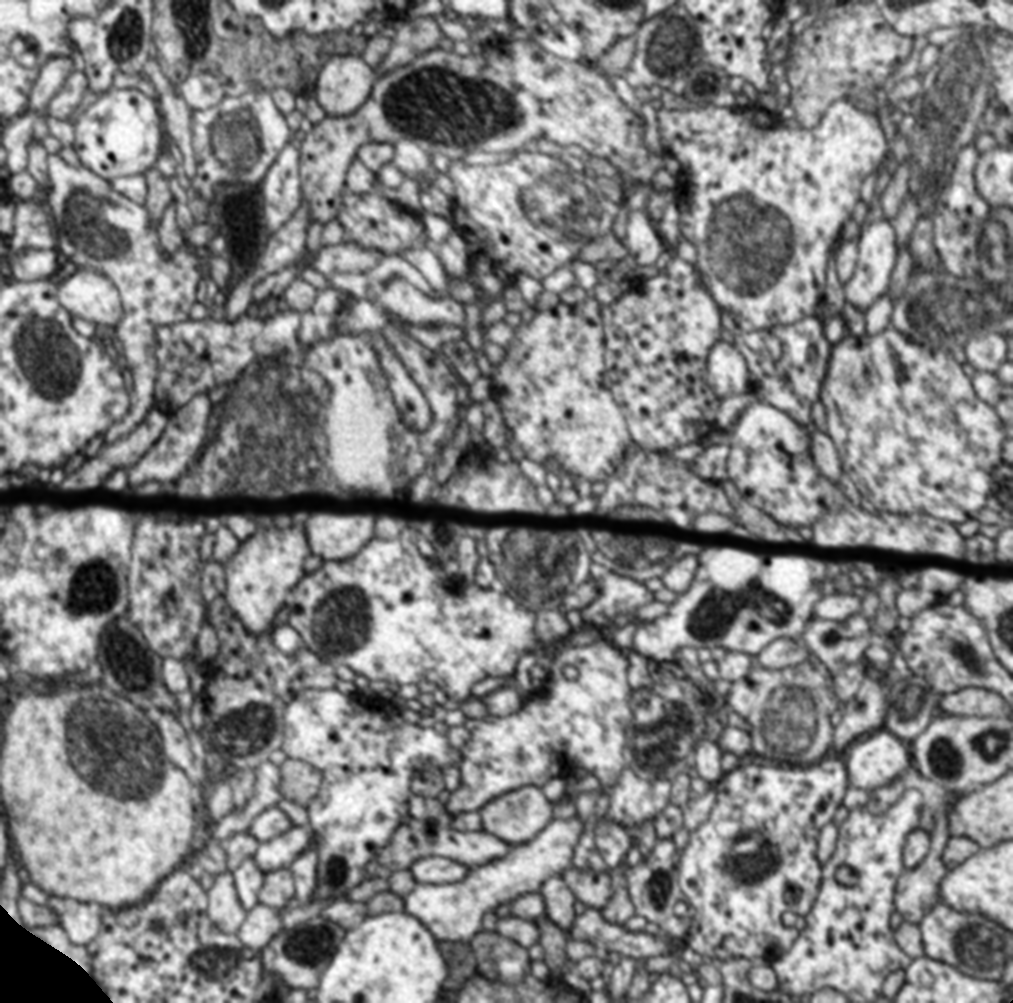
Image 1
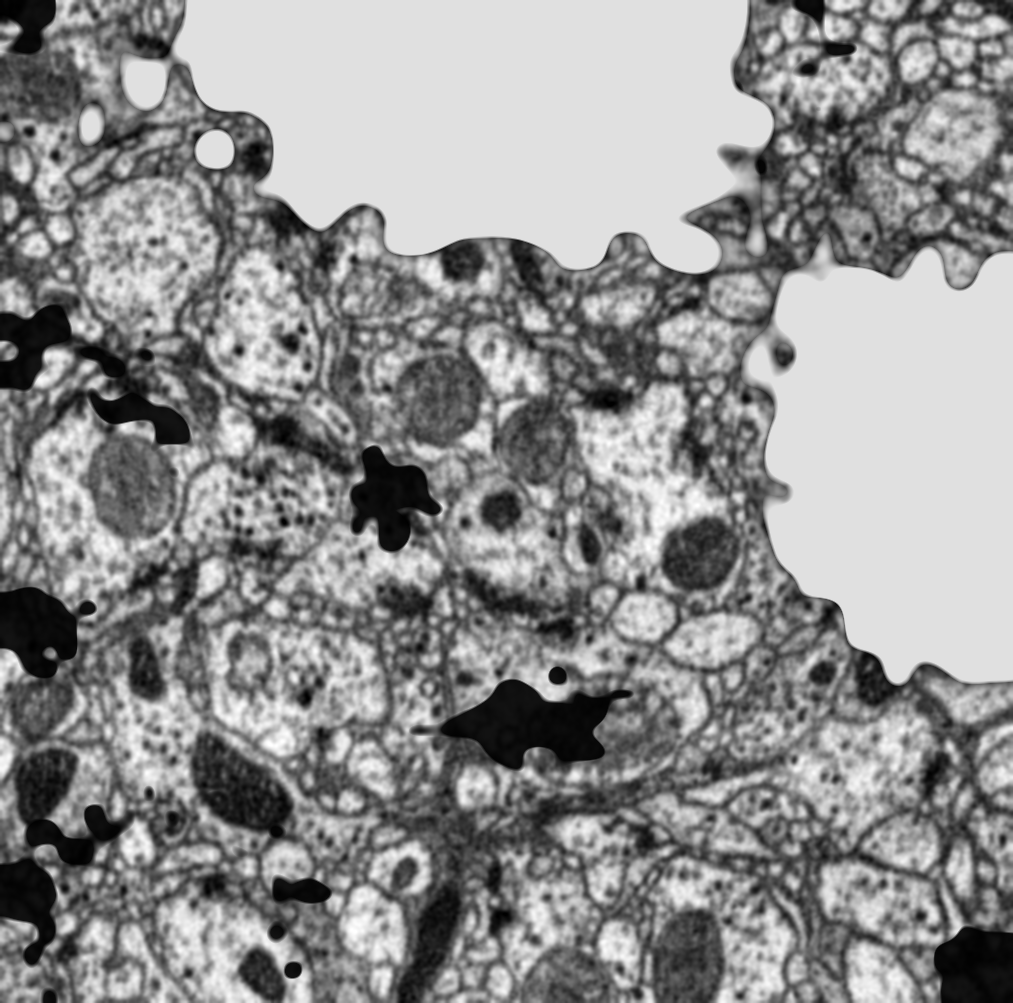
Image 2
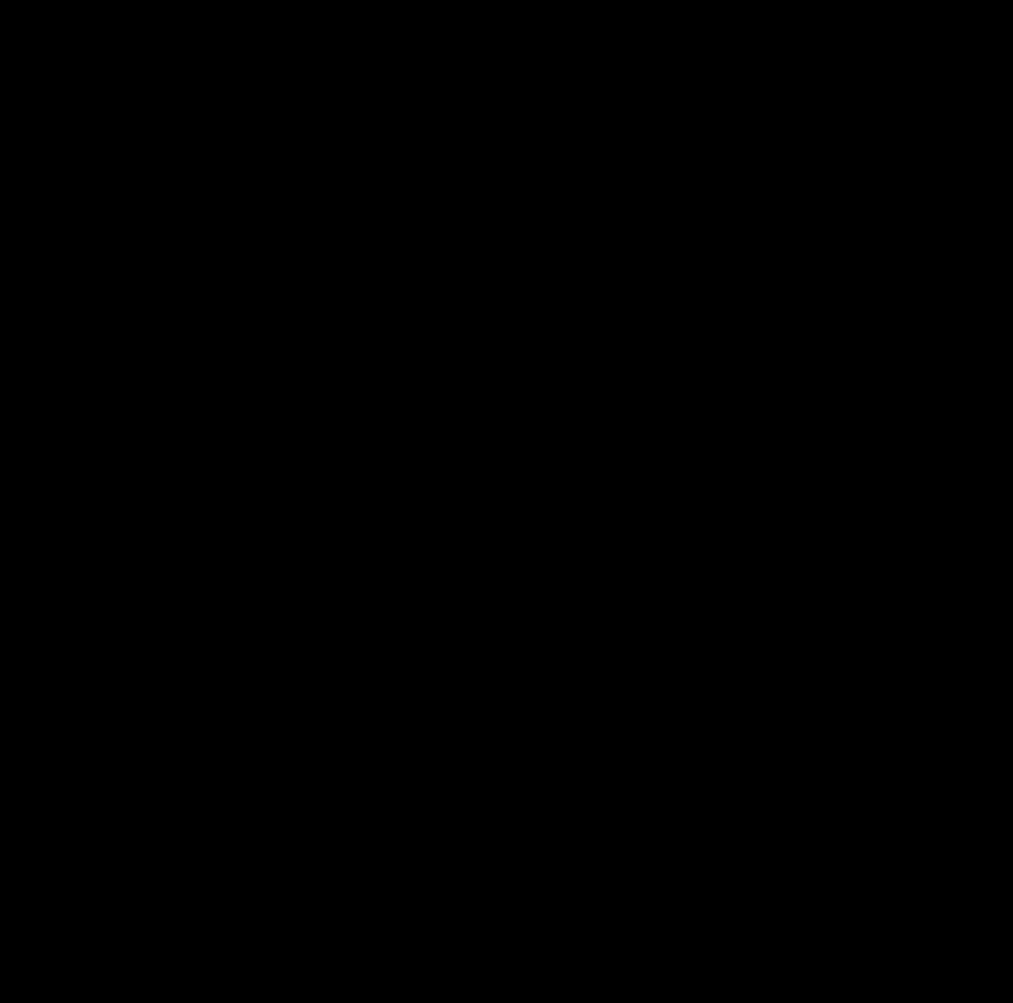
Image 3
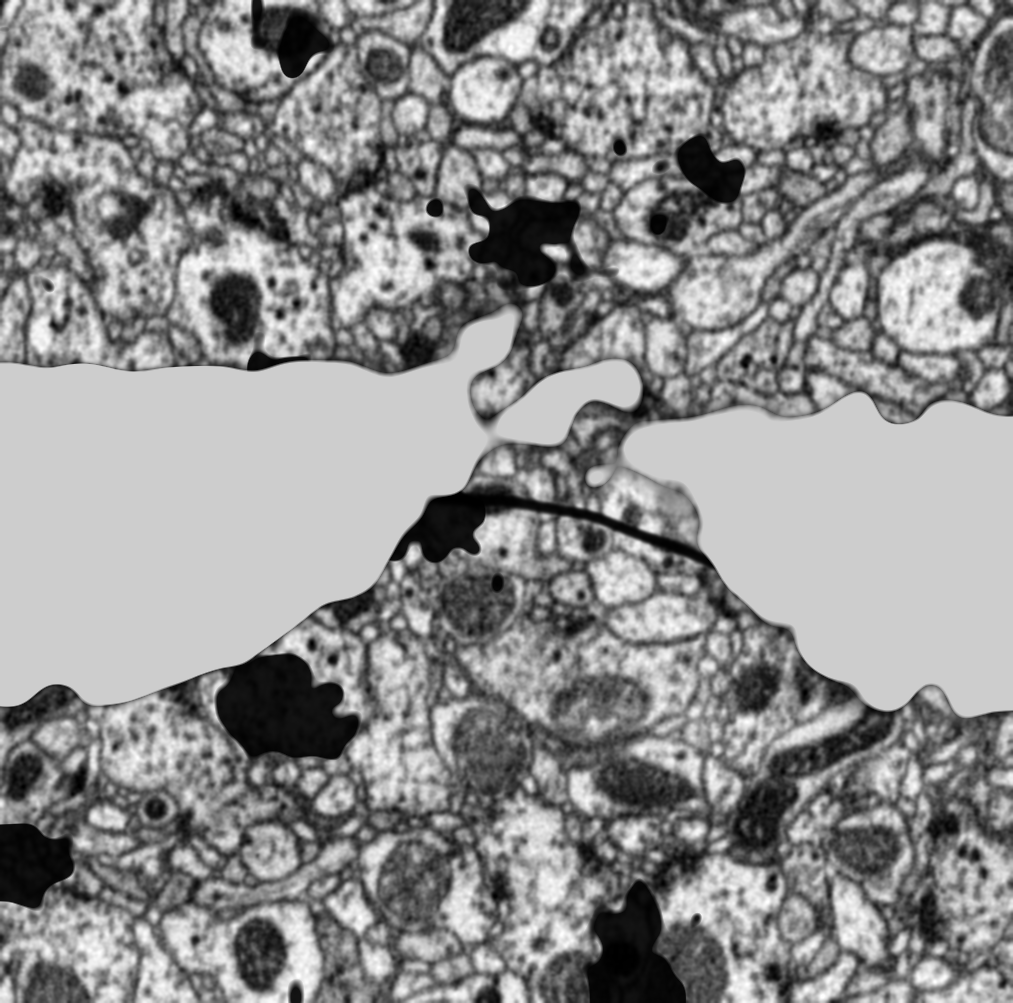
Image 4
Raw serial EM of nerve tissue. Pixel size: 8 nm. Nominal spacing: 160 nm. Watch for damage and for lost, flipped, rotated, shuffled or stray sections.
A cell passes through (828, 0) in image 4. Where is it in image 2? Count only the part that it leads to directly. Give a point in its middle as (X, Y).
(878, 36)

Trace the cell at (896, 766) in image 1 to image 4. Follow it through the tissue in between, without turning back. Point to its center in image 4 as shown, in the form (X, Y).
(481, 92)

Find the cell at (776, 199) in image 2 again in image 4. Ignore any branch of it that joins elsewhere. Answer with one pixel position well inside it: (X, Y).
(680, 214)

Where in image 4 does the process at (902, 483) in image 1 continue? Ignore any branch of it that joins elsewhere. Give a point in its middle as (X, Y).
(134, 233)

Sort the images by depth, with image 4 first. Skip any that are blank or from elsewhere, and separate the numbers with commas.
4, 2, 1

